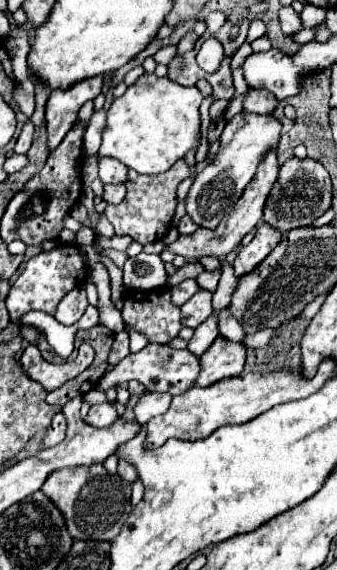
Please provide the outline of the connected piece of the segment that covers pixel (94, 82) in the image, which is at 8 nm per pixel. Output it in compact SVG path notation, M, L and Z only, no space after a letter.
M90 77L66 91L52 91L46 101L46 131L48 131L48 151L56 149L72 125L78 121L80 107L94 99L104 85L104 77Z

